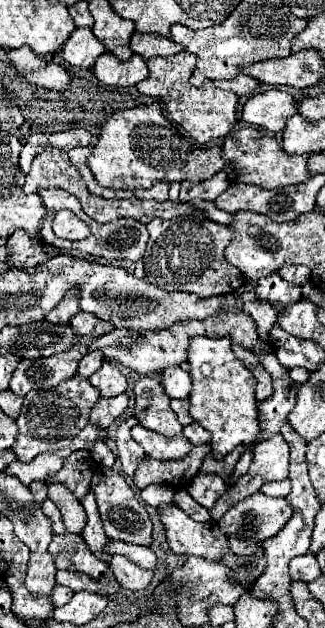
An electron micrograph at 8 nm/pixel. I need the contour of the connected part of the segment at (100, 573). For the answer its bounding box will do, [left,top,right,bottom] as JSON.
[48,533,108,581]

